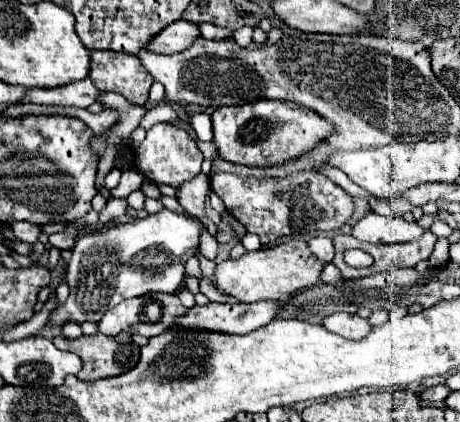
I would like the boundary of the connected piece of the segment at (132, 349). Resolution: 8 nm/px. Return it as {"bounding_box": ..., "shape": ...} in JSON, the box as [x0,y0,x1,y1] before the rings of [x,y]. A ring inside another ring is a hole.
{"bounding_box":[52,333,140,381],"shape":[[[94,333],[94,335],[82,335],[78,339],[66,339],[64,335],[56,335],[52,341],[54,341],[54,345],[58,349],[78,353],[78,357],[82,359],[82,371],[76,377],[80,381],[96,381],[96,379],[122,375],[122,373],[134,369],[138,359],[140,359],[140,347],[132,341],[130,333],[118,333],[114,337],[108,337],[108,335],[102,335],[102,333]]]}

